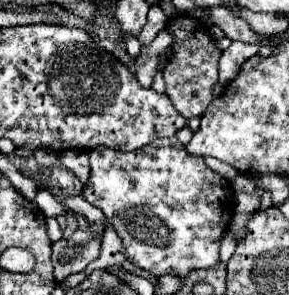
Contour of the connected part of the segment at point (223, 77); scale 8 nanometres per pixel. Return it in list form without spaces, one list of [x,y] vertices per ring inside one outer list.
[[[232,42],[228,50],[222,52],[220,56],[220,64],[218,64],[218,74],[220,74],[220,84],[226,86],[234,80],[234,74],[238,72],[238,66],[248,60],[250,56],[254,56],[260,46],[264,46],[264,42],[256,42],[256,44],[246,44],[246,42]]]

